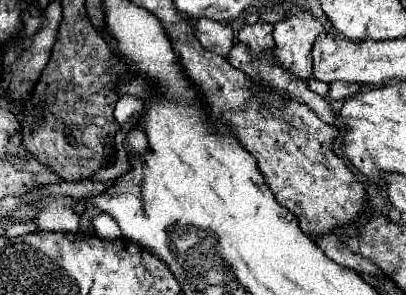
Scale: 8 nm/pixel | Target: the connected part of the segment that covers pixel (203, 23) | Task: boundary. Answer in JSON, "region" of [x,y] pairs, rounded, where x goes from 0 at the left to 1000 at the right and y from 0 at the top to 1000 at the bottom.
{"region":[[[485,64],[475,78],[480,125],[500,146],[500,159],[520,180],[559,193],[574,159],[574,98],[559,78],[539,78],[525,64]]]}

